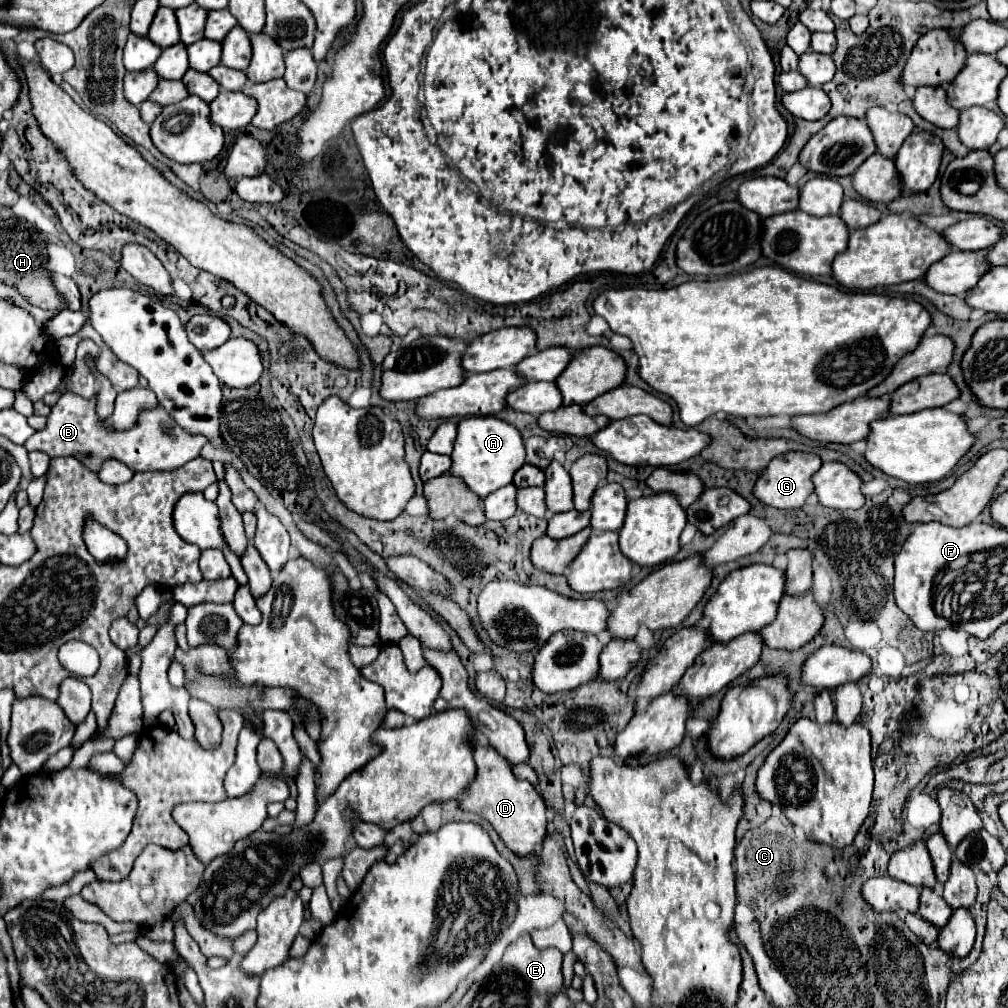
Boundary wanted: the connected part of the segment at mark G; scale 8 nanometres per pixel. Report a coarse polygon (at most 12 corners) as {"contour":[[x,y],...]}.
{"contour":[[787,452],[759,474],[753,494],[779,510],[813,494],[815,454]]}

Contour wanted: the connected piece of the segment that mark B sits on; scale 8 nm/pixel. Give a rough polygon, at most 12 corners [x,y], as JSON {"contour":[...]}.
{"contour":[[65,392],[25,448],[77,458],[91,472],[173,470],[207,436],[163,406],[129,430],[97,418],[95,396]]}

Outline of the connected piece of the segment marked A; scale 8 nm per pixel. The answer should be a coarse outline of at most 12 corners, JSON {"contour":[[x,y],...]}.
{"contour":[[463,418],[449,474],[483,500],[525,464],[519,430]]}

